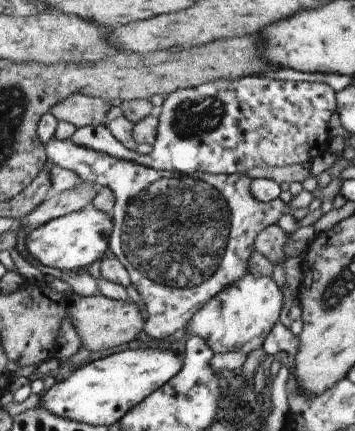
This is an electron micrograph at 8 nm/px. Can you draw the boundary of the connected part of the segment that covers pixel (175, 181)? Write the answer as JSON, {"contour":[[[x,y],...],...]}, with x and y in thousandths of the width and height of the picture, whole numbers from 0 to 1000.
{"contour":[[[149,320],[124,341],[138,374],[208,399],[239,425],[307,434],[327,455],[310,497],[318,529],[304,573],[358,624],[369,661],[408,705],[417,740],[403,768],[417,780],[476,780],[510,761],[524,761],[538,735],[577,710],[586,696],[642,659],[701,633],[693,613],[701,613],[701,599],[713,594],[715,557],[744,529],[780,520],[800,497],[865,483],[887,457],[904,464],[896,445],[854,439],[820,469],[803,471],[792,462],[775,462],[738,471],[704,450],[701,429],[710,415],[687,404],[558,399],[515,406],[501,399],[451,397],[206,334],[194,323],[169,327]]]}

